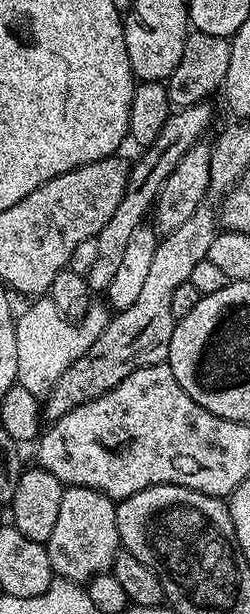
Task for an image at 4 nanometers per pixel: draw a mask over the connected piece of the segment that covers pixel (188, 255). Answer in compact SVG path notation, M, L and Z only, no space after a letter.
M202 206L199 210L195 210L195 214L190 220L183 222L183 226L179 226L179 230L162 235L158 239L155 259L151 261L151 267L147 273L147 279L143 281L139 298L135 298L135 302L131 302L131 306L120 309L106 324L103 334L99 334L99 338L95 338L95 342L91 342L88 350L75 362L71 362L71 366L67 366L67 370L63 370L63 374L59 374L55 386L43 400L43 416L46 421L52 422L63 418L63 414L75 410L75 406L83 406L87 402L99 398L107 390L119 386L119 382L123 382L123 378L127 378L127 374L131 374L135 370L146 368L152 364L164 364L168 361L171 334L175 323L171 314L171 298L178 286L189 283L191 270L195 270L195 265L207 260L207 250L211 250L211 242L217 237L218 231L219 220L214 209L212 212L209 206Z

